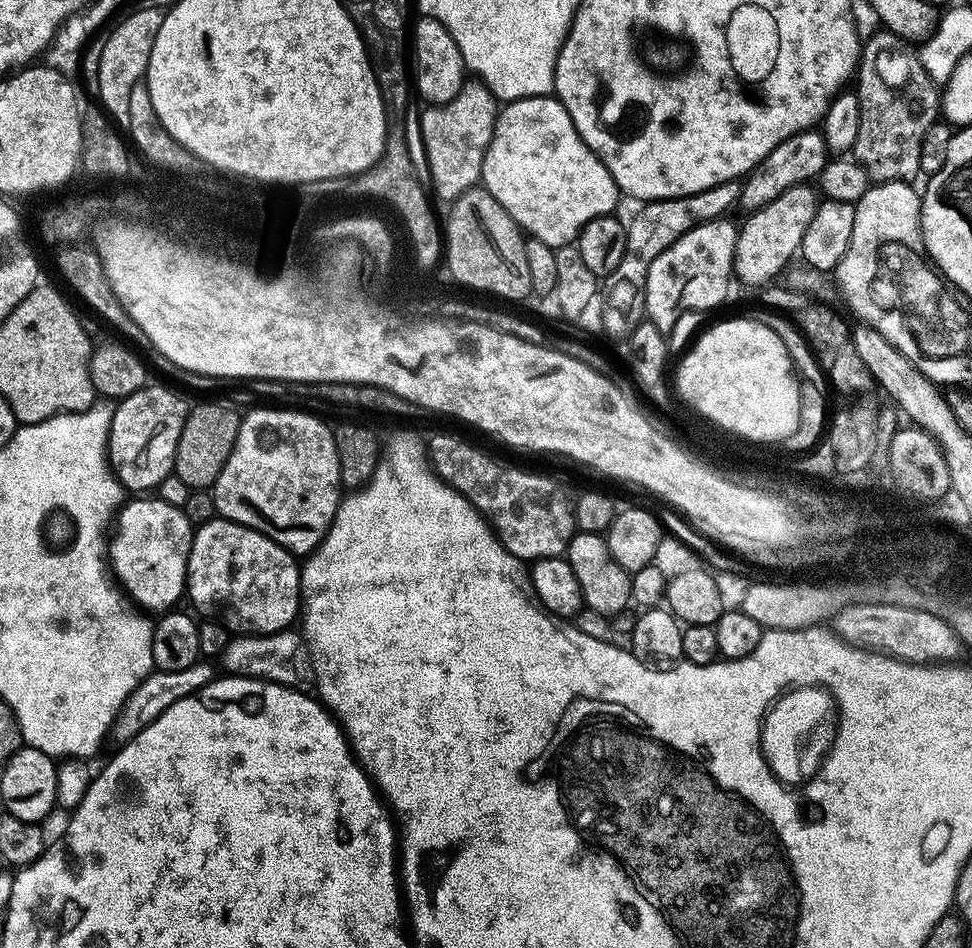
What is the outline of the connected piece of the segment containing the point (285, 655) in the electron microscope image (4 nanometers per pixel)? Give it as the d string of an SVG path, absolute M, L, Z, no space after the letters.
M296 630L275 632L269 636L236 634L229 639L222 657L223 671L233 676L251 676L287 688L308 690L316 683L316 663L308 649L308 641Z

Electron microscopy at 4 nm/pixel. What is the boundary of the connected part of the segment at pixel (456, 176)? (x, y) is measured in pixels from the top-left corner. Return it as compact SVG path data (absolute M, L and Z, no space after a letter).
M466 82L450 102L434 104L423 109L420 116L420 140L432 175L430 188L445 202L451 202L481 183L482 162L494 134L498 101L485 84Z

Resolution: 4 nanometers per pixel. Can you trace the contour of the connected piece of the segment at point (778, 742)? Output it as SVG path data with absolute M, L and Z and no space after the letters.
M799 685L783 693L761 723L761 752L773 776L786 786L802 786L813 779L832 748L838 727L838 705L827 689L819 685Z

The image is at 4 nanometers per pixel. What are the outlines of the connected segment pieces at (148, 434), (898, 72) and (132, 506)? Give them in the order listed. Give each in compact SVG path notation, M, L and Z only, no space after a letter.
M149 383L115 405L106 457L113 476L129 493L144 494L147 488L156 490L164 478L174 472L178 438L190 411L176 392L160 384Z
M879 31L862 44L858 79L854 84L855 94L860 99L862 122L858 122L854 155L873 181L908 182L920 168L924 139L941 111L942 96L923 68L917 49L898 34Z
M132 498L132 501L129 499L115 513L114 531L111 533L110 543L106 548L106 556L110 561L111 575L114 577L115 583L126 593L127 599L141 609L149 608L149 610L144 609L149 613L160 614L171 609L175 605L172 603L179 596L185 595L188 578L188 555L192 549L194 525L186 518L183 507L175 508L175 506L168 505L157 498L144 499L148 498Z

